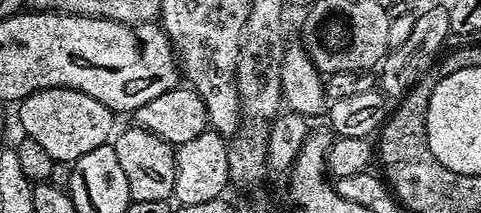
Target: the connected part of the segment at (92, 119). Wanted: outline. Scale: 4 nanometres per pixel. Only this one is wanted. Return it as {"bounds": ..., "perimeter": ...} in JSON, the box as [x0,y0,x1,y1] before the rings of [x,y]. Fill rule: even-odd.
{"bounds":[17,88,115,162],"perimeter":[[[45,88],[33,92],[17,105],[18,120],[29,139],[40,142],[55,162],[73,162],[79,160],[88,150],[107,143],[115,131],[115,113],[106,108],[96,98],[71,88]]]}

